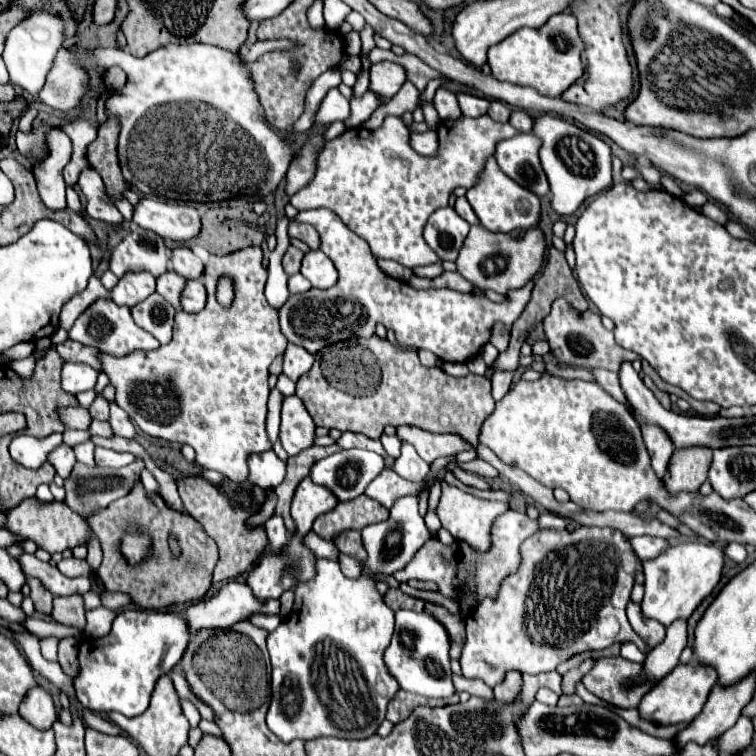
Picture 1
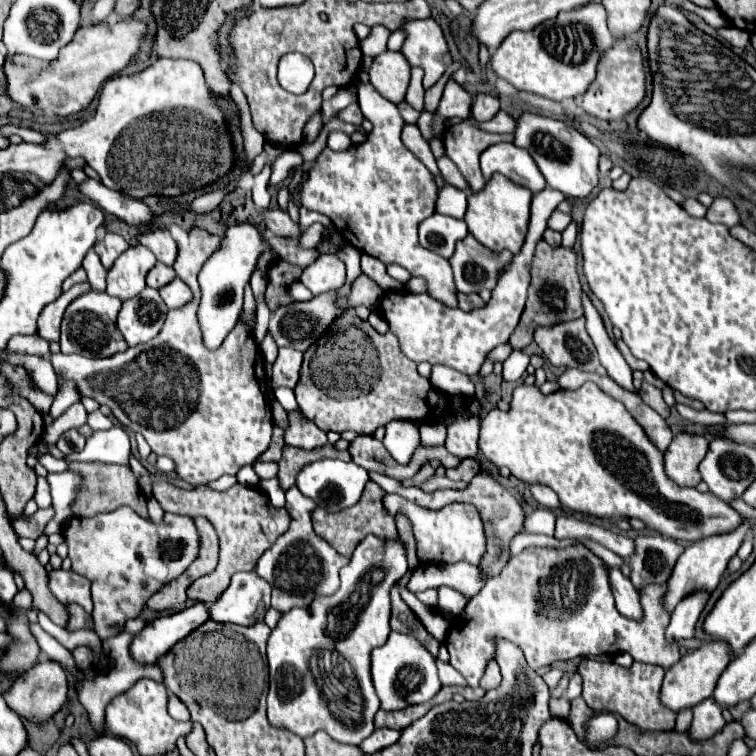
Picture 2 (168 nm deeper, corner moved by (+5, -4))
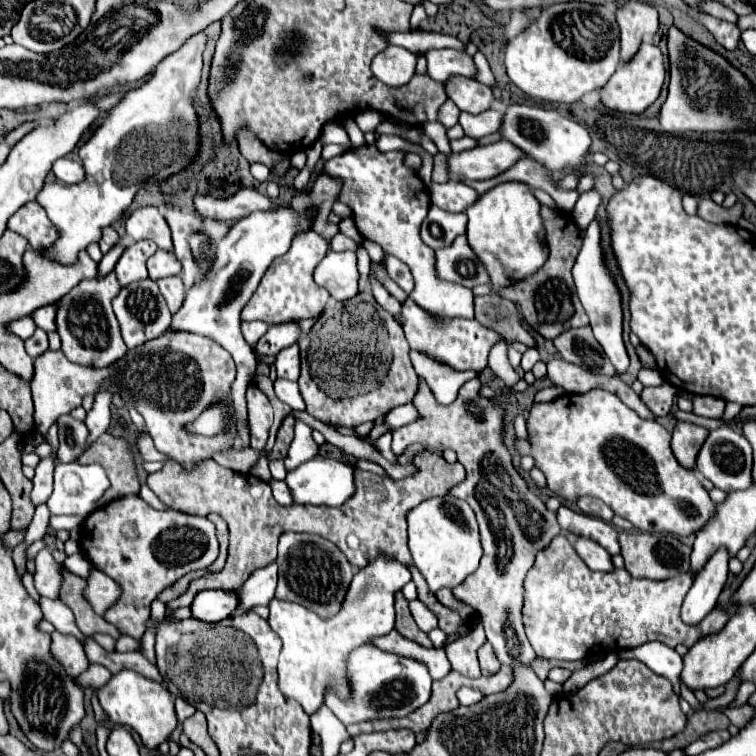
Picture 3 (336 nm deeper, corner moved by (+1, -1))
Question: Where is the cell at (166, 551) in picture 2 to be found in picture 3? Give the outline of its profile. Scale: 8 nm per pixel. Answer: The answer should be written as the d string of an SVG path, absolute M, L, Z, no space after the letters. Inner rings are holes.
M130 495L110 501L86 517L80 527L80 551L96 569L122 585L118 605L104 613L106 621L118 625L122 635L140 639L150 617L150 603L188 571L208 567L218 557L218 539L206 517L174 509L156 511L138 495Z

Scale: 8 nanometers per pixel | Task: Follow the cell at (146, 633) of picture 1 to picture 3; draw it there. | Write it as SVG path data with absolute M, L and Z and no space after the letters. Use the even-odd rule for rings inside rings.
M202 591L192 601L192 617L206 623L216 623L228 617L238 607L236 593L224 593L224 591Z

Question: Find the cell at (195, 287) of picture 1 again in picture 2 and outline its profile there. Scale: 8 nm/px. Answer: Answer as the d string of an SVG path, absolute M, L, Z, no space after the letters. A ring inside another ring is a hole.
M174 278L170 284L162 286L158 292L160 292L160 296L162 296L162 300L166 302L168 308L180 308L192 296L190 288L186 288L186 284L178 278Z

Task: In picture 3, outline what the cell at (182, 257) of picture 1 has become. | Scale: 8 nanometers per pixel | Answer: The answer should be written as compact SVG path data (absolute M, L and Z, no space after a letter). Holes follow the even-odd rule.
M144 207L136 209L128 219L126 219L126 233L132 241L142 241L150 239L154 241L160 249L172 251L172 237L170 237L170 227L162 213L156 207Z

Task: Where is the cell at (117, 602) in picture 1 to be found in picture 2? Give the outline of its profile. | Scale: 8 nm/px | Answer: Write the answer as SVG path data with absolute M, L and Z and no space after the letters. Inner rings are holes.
M153 496L148 498L147 500L147 508L152 521L156 523L162 523L165 513Z

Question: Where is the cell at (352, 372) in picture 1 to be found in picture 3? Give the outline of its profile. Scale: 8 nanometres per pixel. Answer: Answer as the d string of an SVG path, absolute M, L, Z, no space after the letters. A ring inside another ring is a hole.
M370 291L346 301L332 301L298 345L302 357L302 375L298 379L300 395L306 401L306 411L326 425L356 427L366 421L376 421L390 409L412 403L418 391L418 375L410 363L410 347L404 331L400 323L376 303Z

